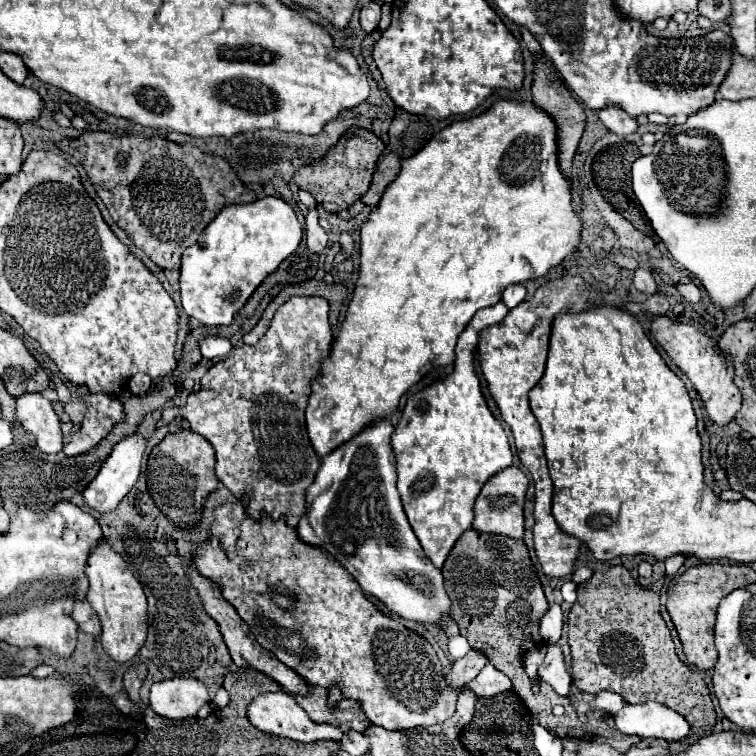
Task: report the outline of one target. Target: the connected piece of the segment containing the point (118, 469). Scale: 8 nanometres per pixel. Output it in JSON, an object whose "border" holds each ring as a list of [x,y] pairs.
{"border":[[[138,432],[132,434],[132,436],[126,436],[124,440],[120,440],[120,444],[116,444],[116,448],[112,448],[108,460],[102,464],[102,468],[96,474],[96,478],[92,480],[92,484],[84,490],[86,506],[100,512],[100,514],[104,514],[108,510],[114,510],[120,504],[120,500],[136,484],[138,474],[140,474],[140,462],[142,462],[144,450],[146,450],[146,438],[142,434],[138,434]]]}

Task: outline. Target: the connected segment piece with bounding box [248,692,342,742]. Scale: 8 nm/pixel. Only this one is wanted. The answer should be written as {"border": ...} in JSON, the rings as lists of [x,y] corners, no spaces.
{"border":[[[262,694],[256,696],[252,700],[252,704],[248,706],[248,720],[262,732],[274,734],[274,736],[282,736],[282,738],[290,738],[290,740],[298,740],[298,742],[316,742],[316,740],[340,740],[342,738],[342,730],[340,728],[332,728],[332,724],[316,724],[310,720],[310,716],[296,704],[296,700],[290,694]]]}

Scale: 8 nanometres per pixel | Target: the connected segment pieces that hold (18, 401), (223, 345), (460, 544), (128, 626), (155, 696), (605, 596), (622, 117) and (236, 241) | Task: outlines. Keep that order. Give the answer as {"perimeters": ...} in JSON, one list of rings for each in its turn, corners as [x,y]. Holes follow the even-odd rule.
{"perimeters":[[[[20,394],[14,398],[16,422],[32,432],[38,440],[38,448],[46,454],[56,454],[64,448],[60,420],[42,394]]],[[[206,336],[200,340],[200,352],[204,358],[224,358],[232,350],[232,344],[226,336]]],[[[468,530],[464,532],[464,536],[460,536],[452,552],[448,554],[442,566],[442,574],[446,592],[452,600],[452,614],[460,626],[460,632],[468,638],[474,650],[486,654],[496,670],[504,672],[514,682],[514,692],[524,700],[526,706],[530,706],[530,712],[536,714],[538,722],[544,728],[552,730],[558,738],[598,740],[614,746],[622,754],[640,742],[638,736],[622,734],[614,724],[614,716],[608,714],[606,718],[606,712],[600,712],[598,716],[588,714],[590,722],[582,726],[570,702],[556,696],[556,692],[552,692],[552,688],[548,688],[548,684],[544,684],[540,678],[540,696],[532,692],[532,682],[524,668],[524,656],[544,644],[544,638],[540,634],[540,620],[548,610],[548,602],[522,540]],[[556,704],[562,704],[566,710],[560,718],[554,718],[550,712],[550,706]]],[[[106,538],[92,548],[88,564],[86,564],[86,576],[90,582],[88,588],[88,602],[98,612],[102,622],[102,648],[108,656],[112,656],[116,662],[126,662],[134,658],[134,654],[142,648],[146,640],[146,596],[140,586],[140,582],[130,572],[124,558],[112,550]]],[[[172,678],[150,688],[150,708],[164,718],[184,720],[210,702],[206,686],[196,678]]],[[[608,566],[606,570],[594,572],[590,580],[578,586],[578,598],[568,614],[568,638],[572,648],[572,682],[578,690],[592,696],[610,690],[620,694],[628,704],[656,700],[682,714],[690,726],[716,724],[716,712],[706,682],[676,656],[670,630],[660,616],[658,594],[650,588],[642,588],[624,566]]],[[[604,108],[604,110],[598,110],[598,118],[602,120],[602,124],[618,134],[618,136],[628,136],[628,134],[634,134],[638,124],[636,124],[636,118],[628,116],[622,108]]],[[[260,198],[252,204],[228,204],[228,208],[220,210],[220,216],[208,224],[208,228],[200,234],[200,240],[186,248],[182,256],[180,268],[180,298],[184,312],[206,324],[206,326],[228,326],[234,314],[246,304],[248,296],[260,286],[260,282],[272,274],[278,264],[290,256],[302,240],[302,226],[296,218],[292,206],[280,198]]]]}

